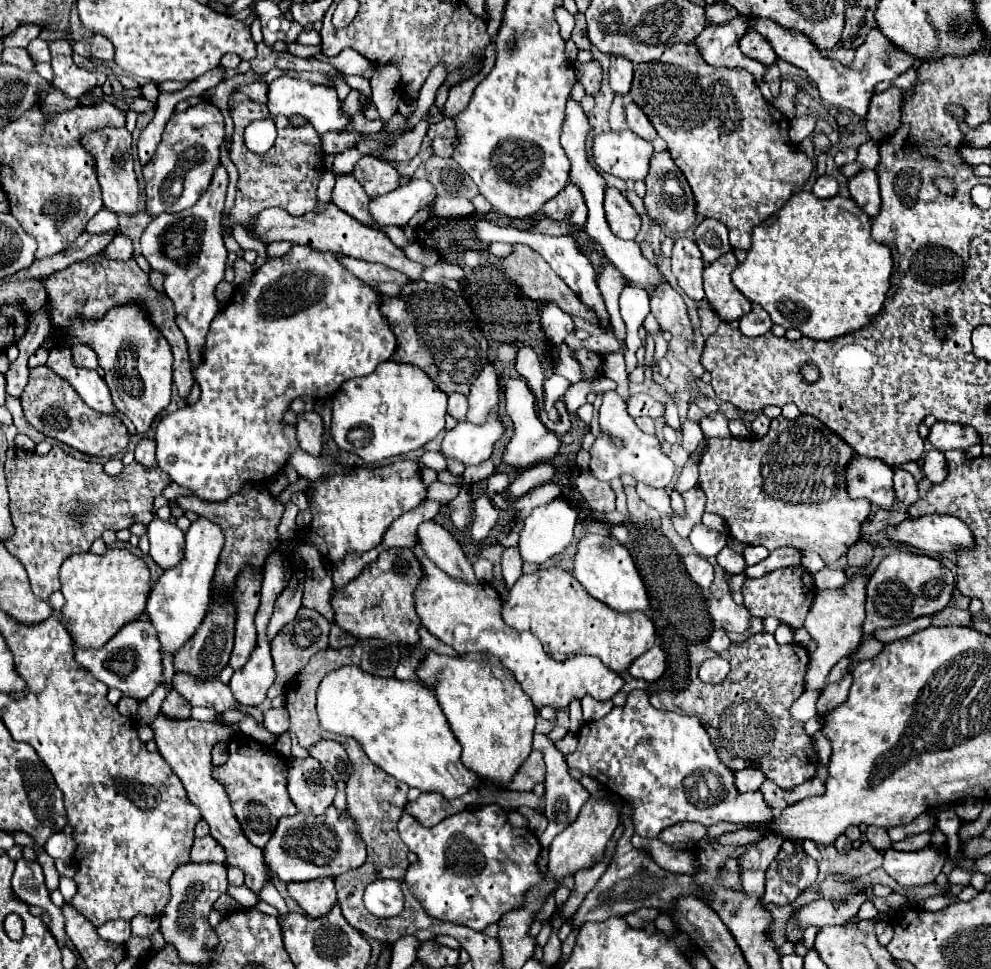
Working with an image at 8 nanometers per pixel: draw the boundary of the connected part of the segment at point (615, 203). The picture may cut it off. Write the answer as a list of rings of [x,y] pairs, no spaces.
[[[606,188],[604,210],[606,210],[608,226],[618,238],[622,238],[622,240],[634,240],[636,238],[636,234],[640,232],[642,220],[640,220],[640,214],[632,208],[628,198],[620,190]]]

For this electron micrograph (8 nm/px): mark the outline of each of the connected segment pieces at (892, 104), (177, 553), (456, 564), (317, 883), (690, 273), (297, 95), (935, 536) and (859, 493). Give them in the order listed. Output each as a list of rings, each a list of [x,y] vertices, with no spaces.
[[[896,86],[874,94],[870,102],[870,112],[866,118],[866,128],[874,140],[886,140],[900,126],[902,116],[902,96],[904,92]]]
[[[163,495],[155,499],[154,520],[148,526],[150,556],[162,570],[178,566],[184,556],[184,532],[174,522],[164,522],[156,515],[158,508],[167,504],[168,500]]]
[[[424,522],[418,528],[418,536],[420,536],[420,542],[422,542],[426,556],[440,570],[444,570],[454,580],[478,584],[478,578],[474,576],[472,564],[468,562],[460,544],[454,540],[454,536],[448,530],[444,530],[436,522]]]
[[[316,878],[312,882],[292,882],[288,884],[288,892],[300,904],[300,908],[312,918],[328,914],[328,910],[332,910],[332,904],[336,904],[336,888],[332,878]]]
[[[678,238],[672,248],[672,272],[678,280],[678,286],[700,306],[710,308],[702,290],[702,272],[704,260],[694,240]]]
[[[280,76],[268,84],[268,102],[266,102],[270,114],[282,114],[282,116],[302,116],[308,124],[314,126],[318,134],[326,132],[340,132],[350,118],[340,110],[340,100],[336,96],[336,90],[324,84],[312,84],[304,80],[296,80],[290,76]]]
[[[940,514],[922,516],[918,520],[904,520],[896,526],[890,526],[888,534],[890,534],[890,538],[916,546],[924,552],[958,552],[958,550],[972,550],[972,546],[974,546],[974,536],[962,520],[958,520],[954,516],[940,516]]]
[[[858,456],[846,470],[850,498],[866,498],[876,506],[894,506],[892,468],[880,460]]]

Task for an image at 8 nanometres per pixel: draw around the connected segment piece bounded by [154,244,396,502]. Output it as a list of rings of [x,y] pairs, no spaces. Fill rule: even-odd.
[[[292,246],[284,256],[280,258],[272,258],[268,260],[254,276],[252,280],[246,284],[246,288],[240,288],[230,304],[216,314],[216,318],[210,324],[210,332],[206,338],[206,350],[204,350],[204,360],[202,364],[194,370],[194,378],[202,388],[202,396],[196,404],[186,406],[174,414],[164,416],[158,426],[156,426],[156,460],[158,466],[172,478],[172,482],[180,484],[180,486],[188,486],[196,496],[208,500],[208,502],[220,502],[226,500],[228,496],[236,494],[248,480],[268,480],[272,478],[276,472],[282,470],[282,466],[286,464],[288,456],[292,454],[292,450],[298,448],[296,442],[296,430],[294,426],[282,426],[282,416],[284,412],[290,408],[290,402],[294,398],[300,396],[310,396],[310,398],[330,398],[342,382],[356,378],[356,376],[368,376],[374,372],[374,368],[384,362],[390,360],[396,348],[396,338],[388,326],[388,322],[384,322],[384,316],[380,314],[380,298],[382,294],[376,288],[370,288],[366,282],[360,282],[354,274],[350,274],[348,270],[344,270],[344,266],[340,266],[338,258],[332,252],[324,252],[324,250],[312,250],[310,246]]]

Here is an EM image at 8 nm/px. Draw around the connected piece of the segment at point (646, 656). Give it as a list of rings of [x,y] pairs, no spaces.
[[[658,644],[652,646],[648,652],[644,652],[640,658],[636,658],[628,668],[630,676],[644,678],[646,682],[658,680],[664,674],[664,670],[666,670],[666,654]]]

